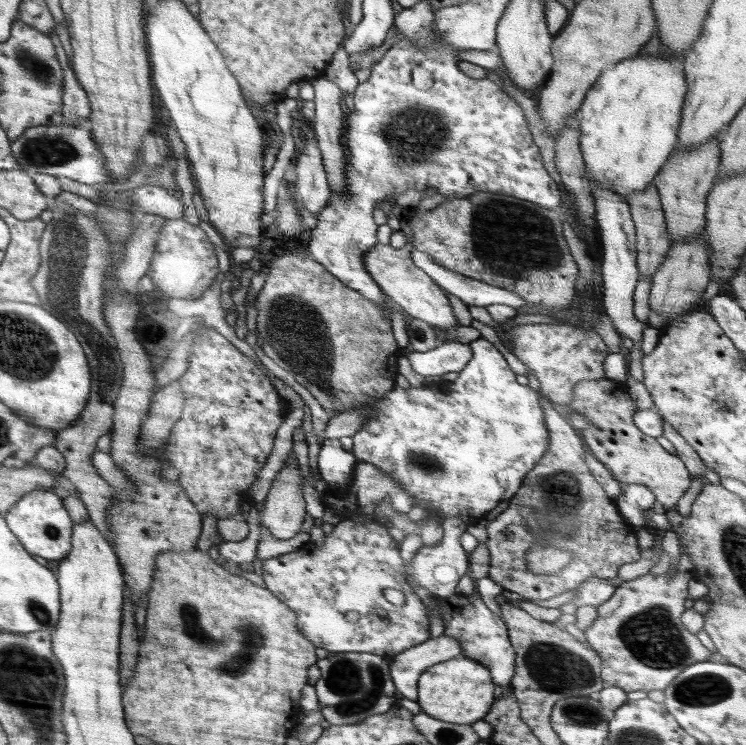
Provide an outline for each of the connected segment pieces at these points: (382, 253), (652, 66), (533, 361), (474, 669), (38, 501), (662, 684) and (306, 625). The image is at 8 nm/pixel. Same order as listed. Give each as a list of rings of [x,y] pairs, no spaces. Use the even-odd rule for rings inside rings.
[[[377,243],[364,257],[364,267],[384,294],[396,302],[398,308],[403,310],[408,317],[422,320],[439,331],[450,329],[454,335],[470,335],[456,320],[446,291],[432,277],[418,268],[410,257],[411,252],[408,248],[392,248],[388,244]]]
[[[670,54],[634,56],[624,59],[600,73],[586,93],[578,112],[580,118],[580,150],[591,184],[621,194],[625,201],[630,193],[641,192],[651,183],[678,142],[680,114],[688,83],[683,65]]]
[[[532,324],[512,327],[508,342],[512,354],[532,370],[540,382],[542,394],[552,403],[568,405],[578,382],[605,378],[604,360],[609,354],[608,347],[594,330],[566,324]]]
[[[460,655],[429,667],[419,677],[417,690],[422,713],[445,722],[472,725],[489,712],[495,702],[496,686],[492,683],[490,670],[476,660]]]
[[[36,489],[19,498],[4,515],[12,533],[32,555],[60,561],[70,552],[73,520],[62,500],[48,489]]]
[[[684,544],[680,549],[682,554],[674,576],[671,573],[658,576],[647,573],[633,580],[621,581],[614,594],[598,606],[594,623],[584,630],[586,642],[600,655],[601,678],[606,684],[618,686],[626,693],[665,691],[685,667],[706,658],[722,660],[719,654],[713,656],[679,619],[686,608],[688,581],[694,576]]]
[[[346,517],[346,519],[342,519],[332,527],[330,533],[325,534],[325,540],[320,546],[308,539],[307,543],[302,544],[297,548],[297,551],[264,560],[262,565],[262,580],[264,580],[264,584],[266,584],[268,590],[270,590],[272,594],[275,594],[276,597],[284,602],[286,606],[290,607],[290,609],[296,611],[296,627],[298,627],[298,630],[302,632],[304,637],[310,640],[314,646],[323,648],[330,653],[366,652],[374,655],[383,656],[384,654],[390,654],[390,656],[392,656],[392,654],[398,655],[398,652],[404,653],[404,650],[409,650],[413,646],[418,646],[430,638],[430,619],[426,612],[427,606],[421,602],[420,597],[416,595],[414,589],[410,587],[410,584],[408,583],[406,578],[405,561],[400,557],[398,541],[394,540],[394,537],[388,533],[387,527],[377,521],[368,521],[368,519],[360,519],[360,517]],[[386,588],[395,588],[396,590],[403,592],[405,596],[405,604],[399,606],[388,602],[382,593]]]

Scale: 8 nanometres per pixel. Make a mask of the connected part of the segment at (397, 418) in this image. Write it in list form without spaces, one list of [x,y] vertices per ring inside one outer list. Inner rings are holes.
[[[473,334],[469,345],[473,352],[472,358],[466,363],[464,370],[459,372],[459,376],[457,380],[452,383],[449,392],[440,392],[440,394],[438,394],[427,386],[403,389],[396,385],[390,392],[378,398],[376,402],[360,404],[360,406],[357,407],[358,409],[368,407],[368,418],[366,418],[366,422],[360,426],[360,430],[352,436],[353,448],[351,451],[351,454],[358,462],[364,461],[372,463],[380,467],[386,475],[390,473],[392,477],[396,477],[396,481],[412,495],[414,504],[418,505],[418,503],[422,501],[428,501],[428,503],[430,503],[430,510],[432,510],[433,513],[436,510],[441,512],[441,520],[448,517],[460,517],[460,519],[464,519],[466,526],[478,522],[481,518],[485,518],[487,512],[490,512],[492,508],[496,508],[500,501],[512,498],[520,488],[526,473],[532,470],[532,467],[536,466],[536,463],[544,457],[545,451],[549,448],[548,446],[550,444],[548,429],[546,429],[546,423],[544,422],[544,409],[542,409],[542,405],[540,405],[540,394],[538,394],[538,391],[530,389],[528,385],[519,384],[516,381],[515,373],[508,367],[508,363],[506,363],[500,351],[484,337]]]

